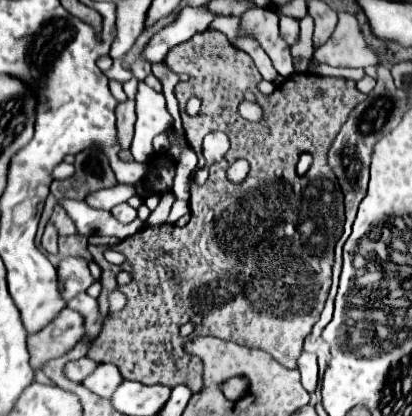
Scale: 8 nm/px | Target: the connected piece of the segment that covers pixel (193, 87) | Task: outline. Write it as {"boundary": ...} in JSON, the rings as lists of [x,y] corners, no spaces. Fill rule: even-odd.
{"boundary":[[[203,31],[193,35],[185,43],[175,45],[167,53],[165,63],[173,71],[189,75],[185,83],[179,83],[175,87],[175,97],[179,101],[179,113],[183,115],[187,143],[197,153],[199,167],[205,167],[201,139],[207,133],[225,131],[231,139],[231,149],[223,161],[209,165],[209,179],[205,185],[191,183],[191,221],[185,227],[167,223],[145,225],[133,237],[127,237],[119,245],[111,247],[115,251],[121,251],[127,257],[127,263],[131,265],[133,281],[129,285],[117,285],[117,267],[103,257],[105,249],[109,247],[89,245],[93,259],[103,267],[103,291],[99,295],[101,311],[109,311],[111,291],[125,293],[127,305],[105,319],[103,331],[91,345],[87,357],[97,359],[97,363],[117,365],[121,375],[129,381],[167,387],[187,383],[187,387],[197,393],[203,385],[203,363],[199,357],[183,351],[183,339],[179,337],[179,327],[187,321],[193,321],[193,337],[213,335],[245,347],[263,349],[273,355],[281,365],[295,369],[297,359],[303,351],[303,339],[317,323],[327,293],[331,289],[335,243],[343,235],[345,225],[343,191],[337,183],[335,173],[327,165],[327,151],[353,107],[361,103],[367,95],[361,93],[355,87],[355,81],[351,79],[347,81],[341,77],[319,77],[311,73],[295,73],[283,83],[279,91],[263,95],[257,87],[259,71],[253,59],[245,51],[235,49],[229,39],[217,31]],[[189,97],[201,99],[201,111],[197,117],[187,117],[185,113],[185,103]],[[239,101],[259,103],[265,109],[263,121],[245,121],[237,113]],[[303,153],[311,153],[313,163],[305,175],[297,175],[295,165],[299,161],[299,155]],[[241,157],[249,161],[249,173],[243,183],[233,183],[227,179],[227,169]]]}

